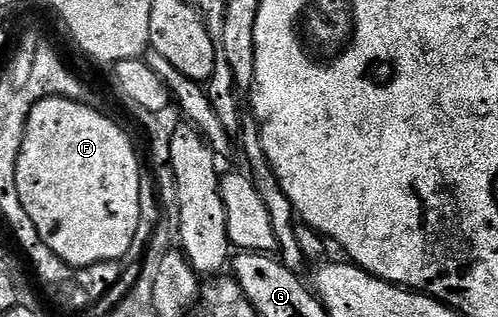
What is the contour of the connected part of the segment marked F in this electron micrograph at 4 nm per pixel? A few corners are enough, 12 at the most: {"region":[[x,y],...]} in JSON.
{"region":[[48,95],[17,195],[53,257],[122,262],[143,213],[117,122]]}

